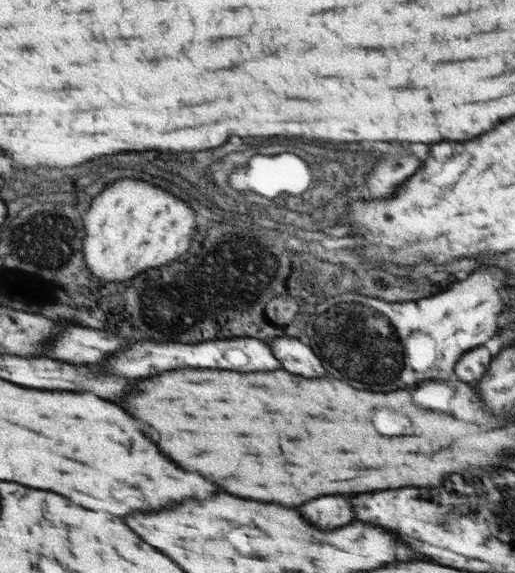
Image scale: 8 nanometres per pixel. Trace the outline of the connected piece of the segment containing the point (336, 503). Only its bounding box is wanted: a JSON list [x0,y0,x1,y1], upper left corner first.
[299,495,353,529]

